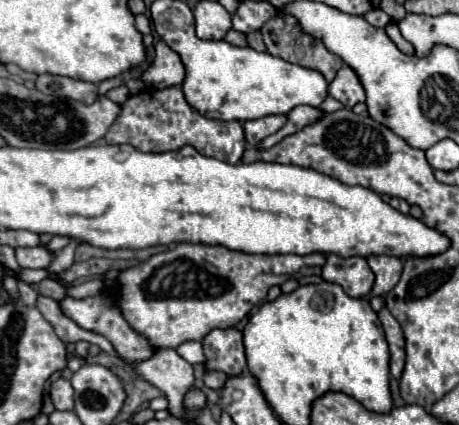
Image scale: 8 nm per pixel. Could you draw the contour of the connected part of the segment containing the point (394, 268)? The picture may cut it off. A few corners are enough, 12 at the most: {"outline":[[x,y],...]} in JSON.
{"outline":[[368,257],[372,295],[384,297],[402,275],[402,259]]}

